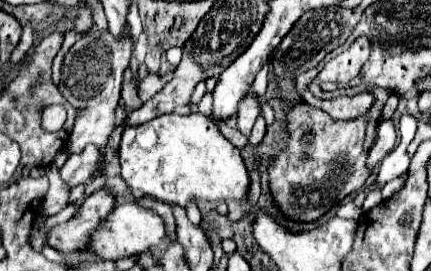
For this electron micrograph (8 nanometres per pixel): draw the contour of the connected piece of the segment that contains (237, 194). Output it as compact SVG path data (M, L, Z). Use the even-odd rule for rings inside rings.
M201 113L161 115L137 127L125 127L117 149L121 177L133 191L187 205L189 199L241 201L249 191L249 175L239 155L219 131L215 121Z

